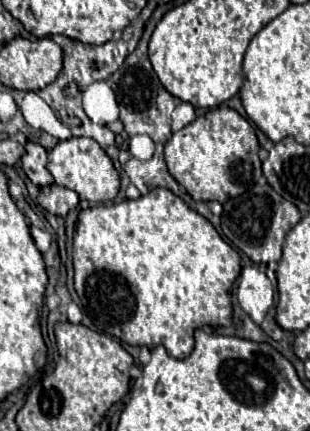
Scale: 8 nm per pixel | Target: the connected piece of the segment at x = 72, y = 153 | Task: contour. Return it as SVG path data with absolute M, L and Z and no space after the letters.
M69 138L65 142L59 142L49 152L47 170L55 178L55 184L77 192L81 200L107 202L107 200L113 200L117 196L117 192L119 192L119 174L113 168L111 158L91 138Z

